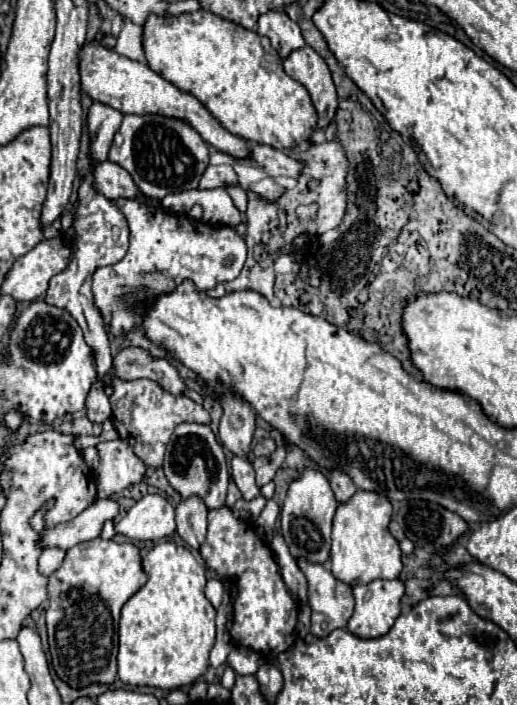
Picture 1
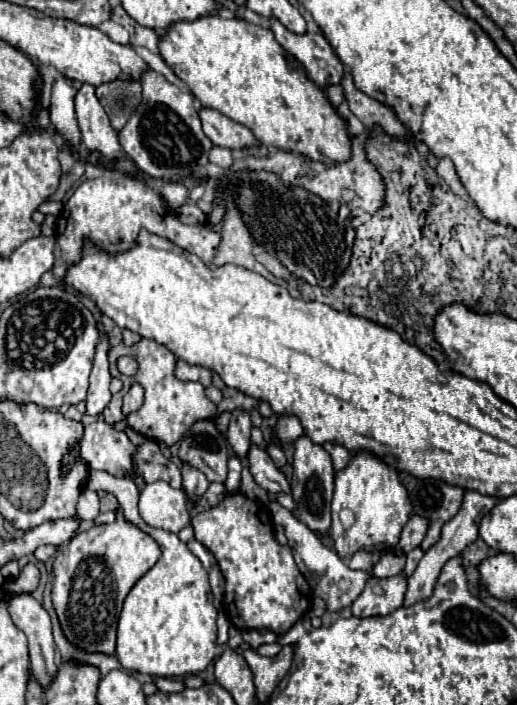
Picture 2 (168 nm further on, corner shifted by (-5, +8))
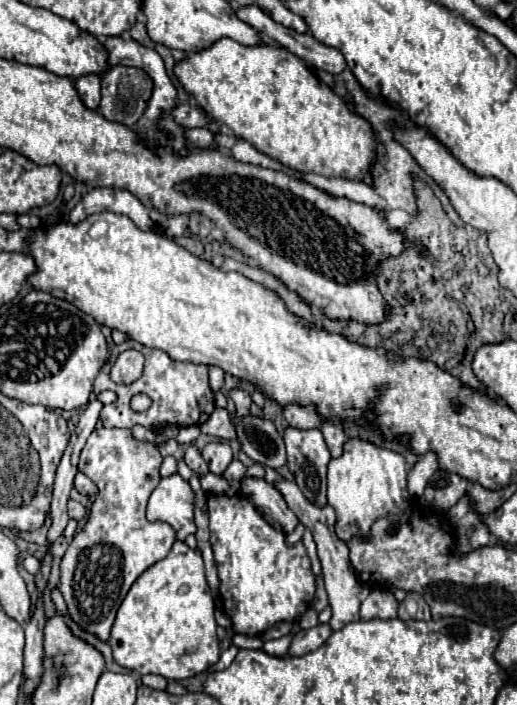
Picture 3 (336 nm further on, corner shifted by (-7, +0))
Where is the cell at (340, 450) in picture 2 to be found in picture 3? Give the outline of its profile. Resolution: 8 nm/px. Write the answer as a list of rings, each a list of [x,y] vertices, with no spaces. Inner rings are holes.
[[[323,422],[321,432],[323,432],[323,438],[327,442],[327,448],[329,448],[331,456],[339,458],[343,454],[343,444],[347,440],[345,434],[343,434],[343,428],[339,424],[333,424],[333,422]]]

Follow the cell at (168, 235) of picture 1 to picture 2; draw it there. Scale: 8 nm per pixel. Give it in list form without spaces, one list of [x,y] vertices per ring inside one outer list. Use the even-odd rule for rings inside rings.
[[[86,164],[86,180],[73,192],[69,202],[63,206],[63,212],[57,218],[57,244],[63,262],[77,262],[77,256],[81,256],[81,242],[85,238],[93,240],[99,248],[105,248],[107,252],[125,252],[131,248],[137,240],[137,232],[141,228],[169,238],[183,250],[189,250],[197,254],[205,264],[211,264],[217,244],[219,244],[219,232],[215,232],[209,224],[195,224],[187,226],[179,222],[175,212],[169,212],[157,198],[157,192],[147,186],[143,180],[129,178],[117,170]]]

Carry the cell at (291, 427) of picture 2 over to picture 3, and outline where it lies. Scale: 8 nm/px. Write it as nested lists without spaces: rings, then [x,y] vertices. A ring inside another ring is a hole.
[[[291,404],[283,408],[283,416],[287,420],[287,426],[299,428],[299,430],[311,430],[321,426],[321,418],[313,406],[297,406]]]

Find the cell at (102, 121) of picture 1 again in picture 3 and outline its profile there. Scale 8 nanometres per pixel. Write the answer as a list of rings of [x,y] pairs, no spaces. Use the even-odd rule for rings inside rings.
[[[113,66],[101,78],[101,106],[99,112],[125,126],[137,122],[137,114],[143,114],[151,98],[153,82],[139,68]]]

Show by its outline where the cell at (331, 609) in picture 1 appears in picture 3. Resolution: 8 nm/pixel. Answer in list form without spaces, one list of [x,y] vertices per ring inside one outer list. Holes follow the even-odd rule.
[[[243,478],[241,486],[243,486],[241,494],[245,496],[249,492],[249,500],[255,504],[255,508],[259,512],[263,512],[267,522],[273,522],[273,526],[285,534],[289,534],[297,528],[297,524],[299,524],[297,516],[289,510],[287,502],[273,488],[273,484],[265,482],[263,478]]]

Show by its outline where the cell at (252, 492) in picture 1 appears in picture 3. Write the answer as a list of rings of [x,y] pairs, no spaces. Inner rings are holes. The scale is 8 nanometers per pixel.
[[[233,390],[231,398],[235,402],[235,414],[233,414],[233,418],[235,416],[247,416],[249,406],[251,406],[251,396],[247,392],[243,392],[243,390]]]

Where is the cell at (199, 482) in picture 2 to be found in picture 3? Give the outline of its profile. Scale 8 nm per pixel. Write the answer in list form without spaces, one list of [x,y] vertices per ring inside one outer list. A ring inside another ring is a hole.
[[[189,446],[189,448],[185,450],[185,462],[187,462],[187,466],[189,466],[197,476],[205,476],[205,474],[209,472],[207,462],[201,458],[201,452],[199,452],[195,446]]]

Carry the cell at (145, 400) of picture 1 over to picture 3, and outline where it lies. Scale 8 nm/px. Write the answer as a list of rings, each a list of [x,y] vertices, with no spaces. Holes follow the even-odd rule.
[[[127,340],[125,344],[121,346],[115,346],[113,352],[111,352],[111,358],[107,360],[107,364],[101,368],[99,376],[95,378],[95,390],[113,390],[117,392],[117,402],[113,404],[107,404],[101,412],[101,420],[103,420],[103,426],[107,428],[133,428],[135,424],[141,424],[141,426],[147,426],[155,432],[163,430],[165,426],[195,426],[195,424],[205,424],[209,420],[209,416],[213,414],[215,410],[215,400],[213,400],[213,392],[209,388],[209,382],[207,382],[207,366],[199,364],[189,364],[189,362],[175,362],[171,360],[165,352],[161,350],[155,350],[155,348],[147,348],[135,340]],[[129,348],[135,348],[139,350],[143,356],[145,356],[145,370],[143,370],[143,376],[139,380],[135,380],[133,384],[129,386],[119,386],[115,384],[111,378],[109,378],[109,370],[115,362],[115,358],[123,352],[123,350],[129,350]],[[133,394],[147,394],[153,404],[151,404],[151,410],[147,412],[133,412],[129,408],[129,400]]]

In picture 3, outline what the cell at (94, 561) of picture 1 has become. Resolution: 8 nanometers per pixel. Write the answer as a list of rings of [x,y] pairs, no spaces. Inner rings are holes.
[[[123,428],[93,430],[79,458],[79,472],[87,474],[99,486],[99,494],[95,496],[85,528],[75,534],[61,560],[59,588],[71,620],[103,642],[109,642],[117,608],[131,584],[147,568],[163,560],[175,542],[175,532],[169,524],[147,522],[145,518],[149,494],[161,480],[161,460],[155,444],[135,440]]]

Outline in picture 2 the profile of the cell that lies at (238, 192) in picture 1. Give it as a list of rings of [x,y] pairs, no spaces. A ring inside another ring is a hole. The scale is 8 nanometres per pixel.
[[[213,146],[209,150],[209,162],[211,164],[217,164],[217,166],[223,166],[223,168],[229,168],[233,164],[233,158],[231,158],[231,152],[227,148]]]

